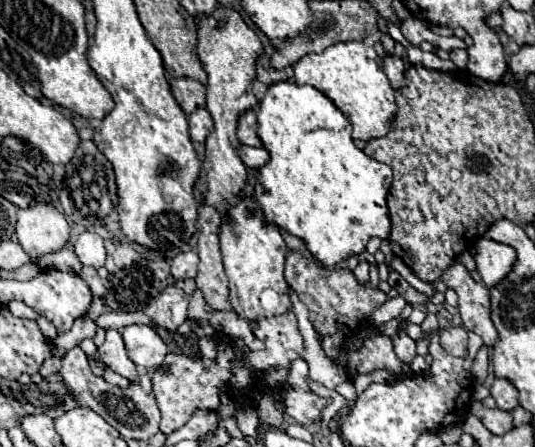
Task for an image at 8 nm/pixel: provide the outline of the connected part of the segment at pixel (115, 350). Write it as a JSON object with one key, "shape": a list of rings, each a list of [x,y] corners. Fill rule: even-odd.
{"shape":[[[116,329],[106,331],[106,341],[98,347],[102,361],[116,373],[120,373],[126,379],[136,379],[136,365],[130,361],[124,349],[122,335]]]}

